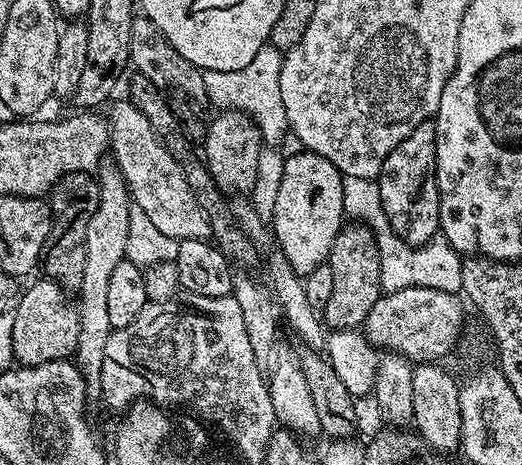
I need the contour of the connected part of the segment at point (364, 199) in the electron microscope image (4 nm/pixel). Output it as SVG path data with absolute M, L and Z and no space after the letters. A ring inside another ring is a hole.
M343 177L344 211L351 219L365 224L374 233L378 242L378 259L382 265L382 288L389 292L400 288L434 288L440 292L457 295L462 288L462 258L447 244L445 238L438 236L434 241L420 247L409 246L399 238L390 227L384 208L380 204L377 181L368 178Z

